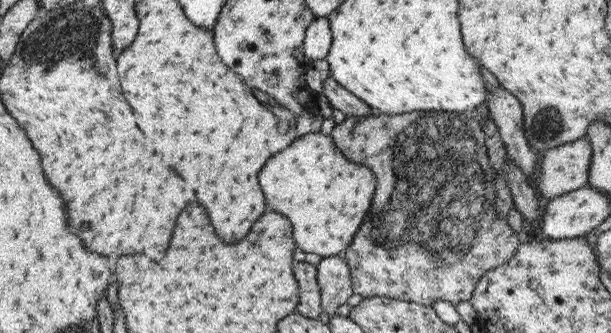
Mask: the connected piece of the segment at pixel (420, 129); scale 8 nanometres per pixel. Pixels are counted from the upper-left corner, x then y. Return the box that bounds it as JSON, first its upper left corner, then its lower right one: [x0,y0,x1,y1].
[329,108,522,306]

